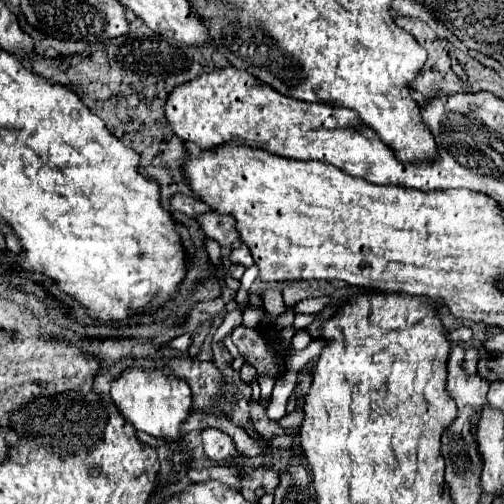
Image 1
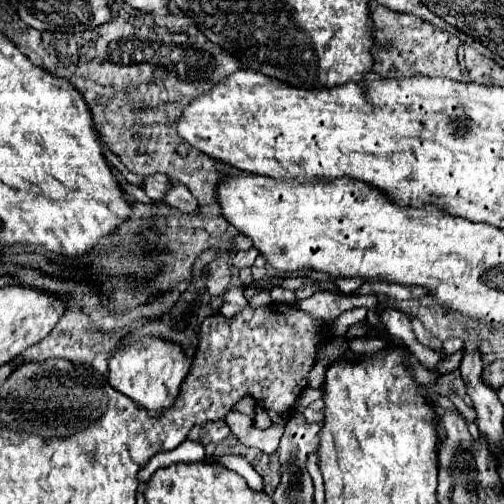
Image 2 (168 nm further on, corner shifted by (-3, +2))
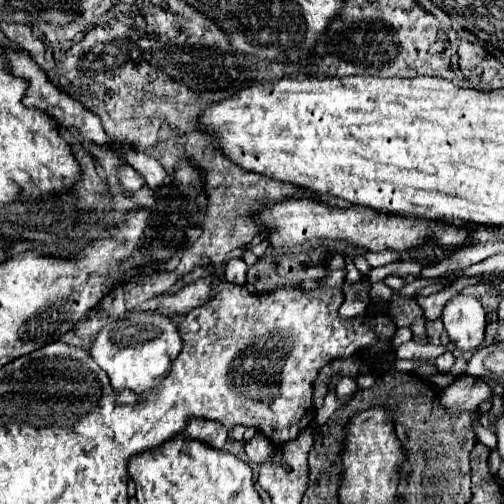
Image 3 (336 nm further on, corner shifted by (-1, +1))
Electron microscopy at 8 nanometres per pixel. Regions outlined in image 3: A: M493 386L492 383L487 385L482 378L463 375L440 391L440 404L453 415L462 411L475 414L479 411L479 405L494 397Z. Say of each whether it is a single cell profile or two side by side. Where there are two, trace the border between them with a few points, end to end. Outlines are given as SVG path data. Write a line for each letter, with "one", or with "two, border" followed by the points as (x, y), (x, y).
A: one

